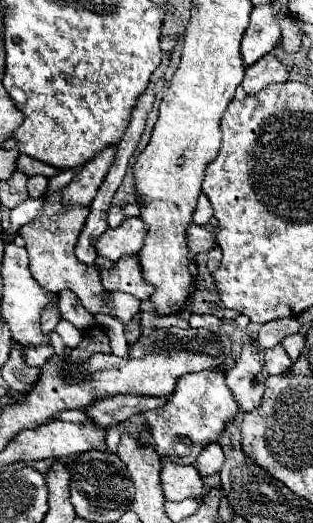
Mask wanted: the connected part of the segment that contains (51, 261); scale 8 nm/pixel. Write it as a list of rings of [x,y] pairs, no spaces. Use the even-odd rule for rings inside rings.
[[[47,189],[45,203],[43,203],[39,217],[35,217],[31,223],[21,227],[21,231],[19,231],[19,235],[25,241],[25,249],[29,253],[31,273],[39,281],[39,285],[45,287],[47,291],[59,293],[63,289],[71,289],[81,299],[83,307],[91,315],[99,315],[99,313],[113,315],[125,327],[137,315],[139,299],[135,299],[133,295],[127,295],[127,293],[119,293],[119,291],[111,291],[111,293],[105,291],[105,287],[101,285],[101,271],[93,265],[89,267],[89,265],[83,265],[81,261],[77,261],[75,243],[85,225],[85,217],[89,215],[89,209],[83,205],[65,205],[61,197],[63,197],[61,191]],[[105,293],[109,293],[109,297],[105,297]]]

